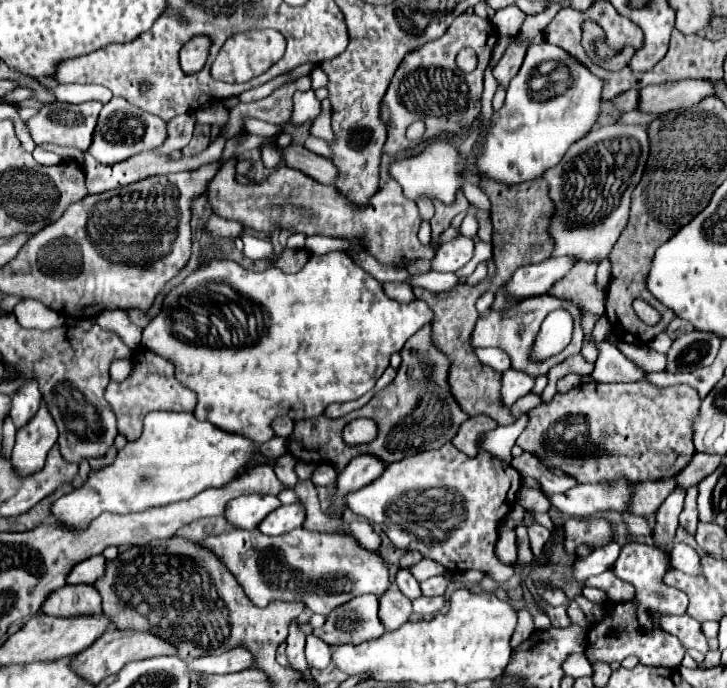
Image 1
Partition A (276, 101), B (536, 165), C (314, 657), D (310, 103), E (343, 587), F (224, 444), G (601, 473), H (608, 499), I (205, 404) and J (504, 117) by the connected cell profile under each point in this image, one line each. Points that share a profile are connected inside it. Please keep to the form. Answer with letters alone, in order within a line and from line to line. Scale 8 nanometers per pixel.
A
B J
C
D
E
F
G
H
I

